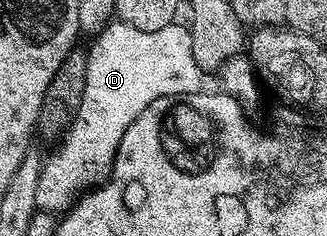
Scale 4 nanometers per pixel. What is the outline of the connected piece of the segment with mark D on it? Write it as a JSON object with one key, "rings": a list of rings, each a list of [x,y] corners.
{"rings":[[[113,20],[101,29],[92,42],[93,47],[88,47],[87,50],[87,84],[83,100],[74,113],[73,123],[60,139],[61,147],[50,158],[46,157],[42,161],[39,188],[35,192],[37,209],[56,216],[68,211],[81,191],[97,184],[97,174],[101,174],[101,170],[105,170],[106,167],[113,168],[113,157],[123,140],[123,132],[127,132],[129,125],[139,116],[139,112],[143,112],[143,108],[147,108],[147,104],[173,98],[176,94],[193,94],[203,86],[203,71],[196,66],[188,25],[174,24],[159,28],[155,32],[143,32],[143,28],[135,28],[126,22]]]}

